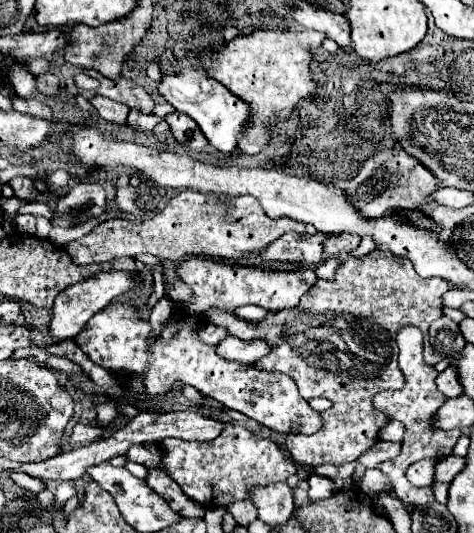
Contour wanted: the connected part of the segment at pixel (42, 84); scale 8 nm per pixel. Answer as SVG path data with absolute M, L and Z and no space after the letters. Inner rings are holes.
M50 72L42 73L36 77L38 90L47 96L56 95L57 91L60 89L60 84L60 79Z

